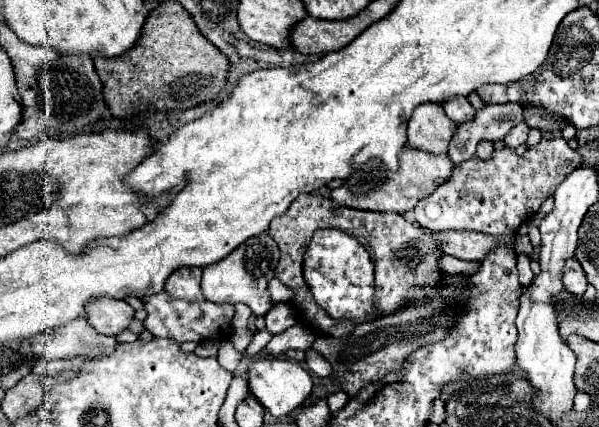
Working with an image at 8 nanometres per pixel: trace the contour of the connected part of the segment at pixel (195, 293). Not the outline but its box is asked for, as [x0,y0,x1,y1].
[142,268,234,342]

